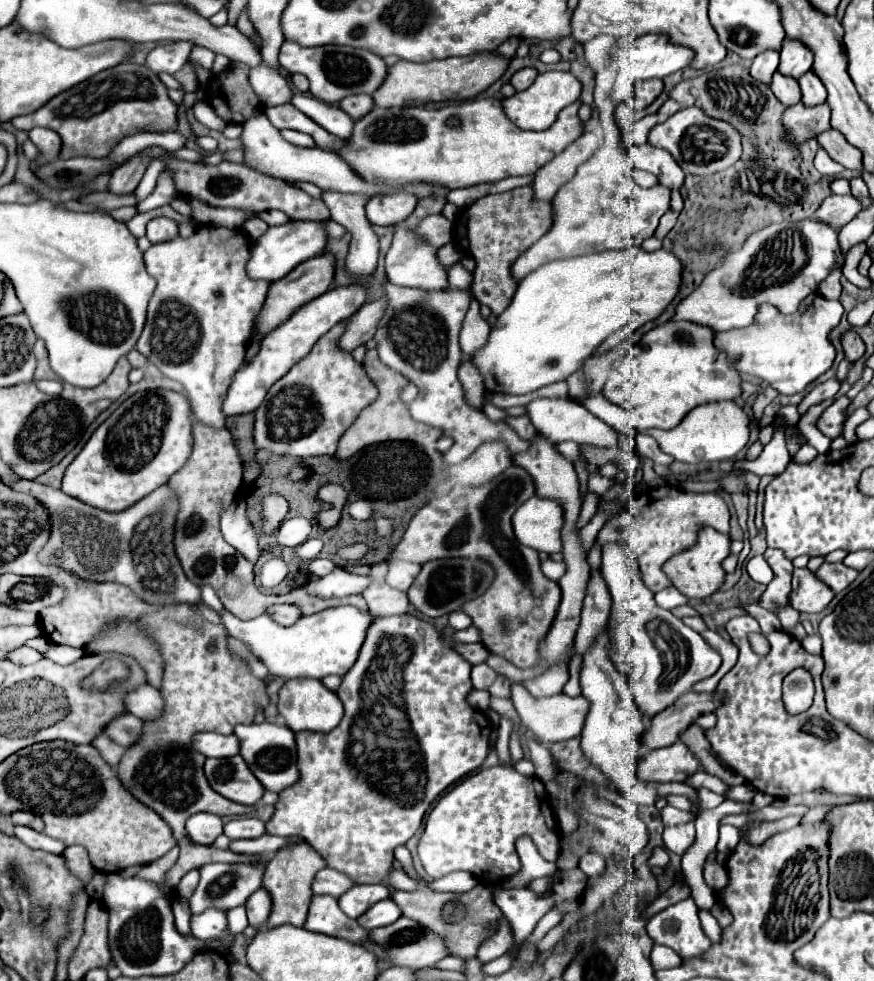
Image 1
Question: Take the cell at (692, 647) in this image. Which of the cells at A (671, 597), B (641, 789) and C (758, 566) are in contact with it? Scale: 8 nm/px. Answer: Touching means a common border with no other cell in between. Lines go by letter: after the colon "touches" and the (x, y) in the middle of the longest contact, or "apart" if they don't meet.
A: touches (658, 605)
B: touches (624, 674)
C: apart

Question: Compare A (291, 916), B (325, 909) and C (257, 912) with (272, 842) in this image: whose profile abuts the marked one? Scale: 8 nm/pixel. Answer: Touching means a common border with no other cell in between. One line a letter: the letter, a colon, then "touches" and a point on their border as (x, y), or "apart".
A: touches (283, 845)
B: apart
C: apart

